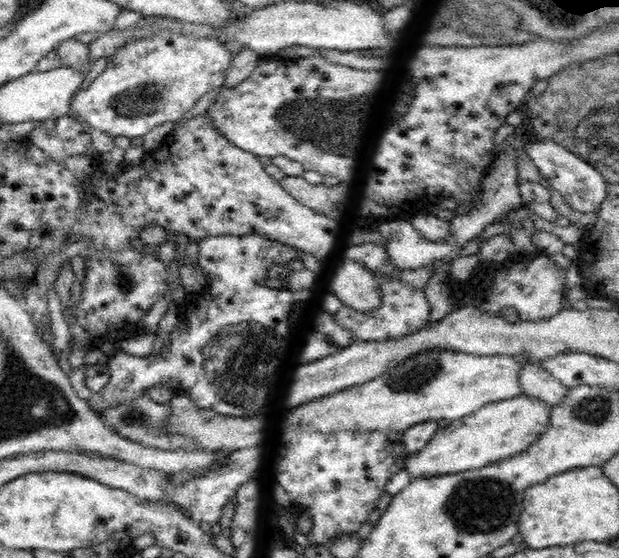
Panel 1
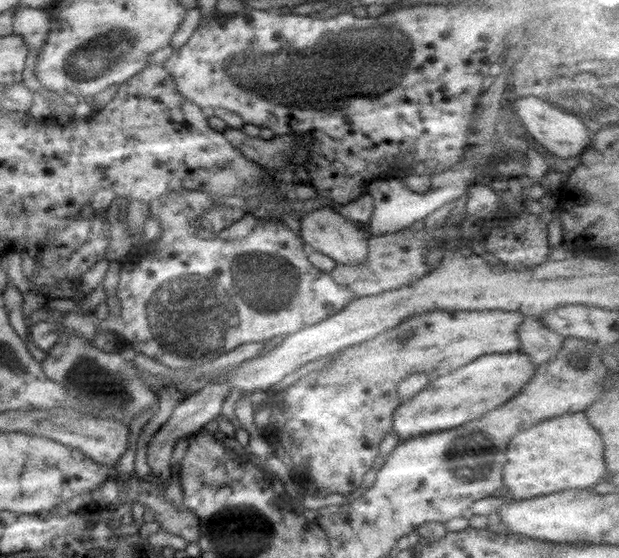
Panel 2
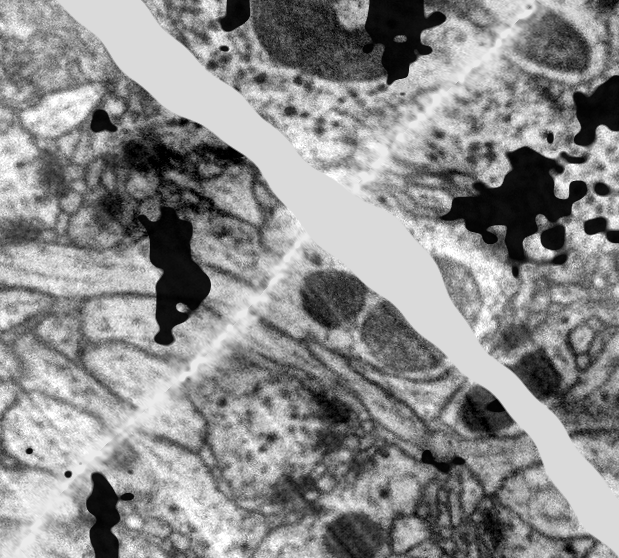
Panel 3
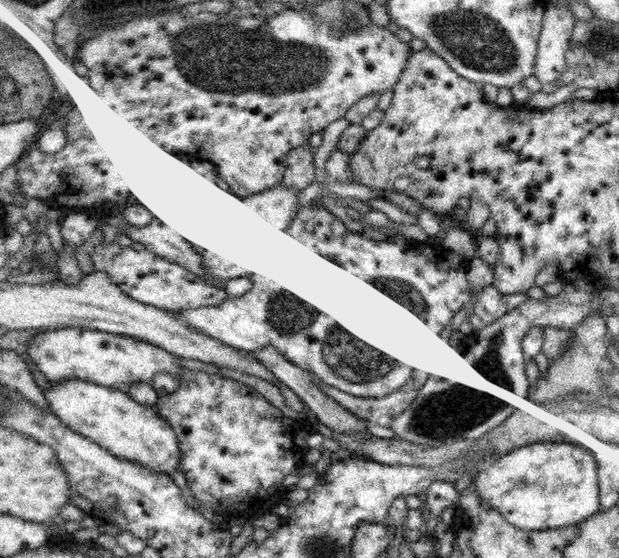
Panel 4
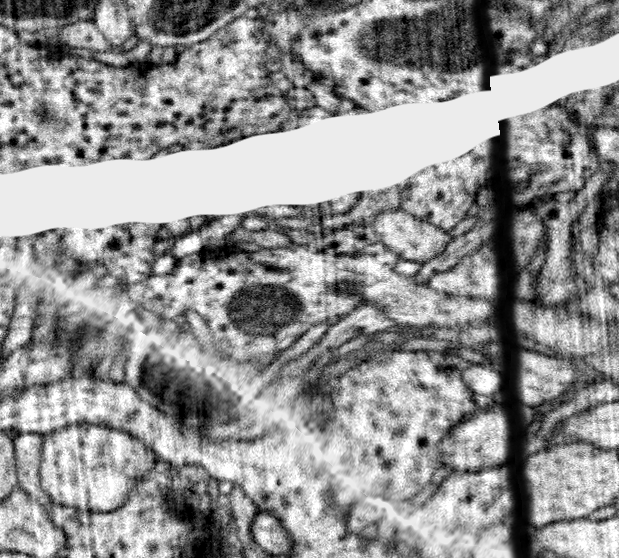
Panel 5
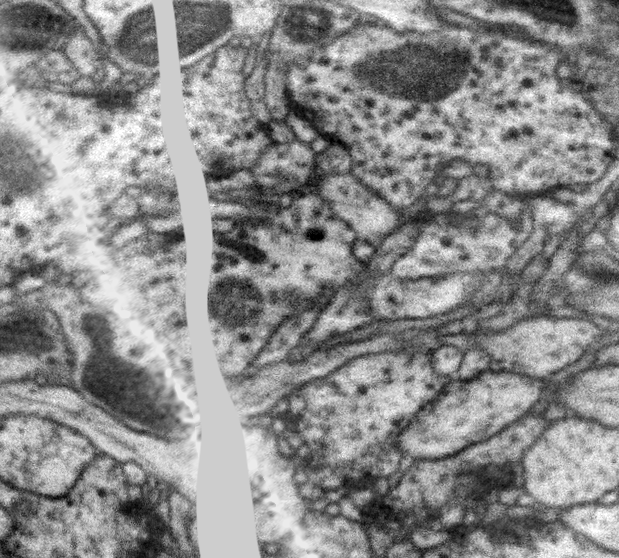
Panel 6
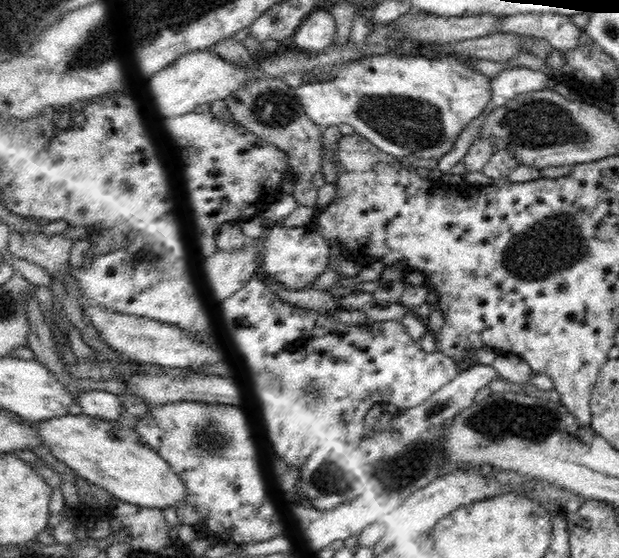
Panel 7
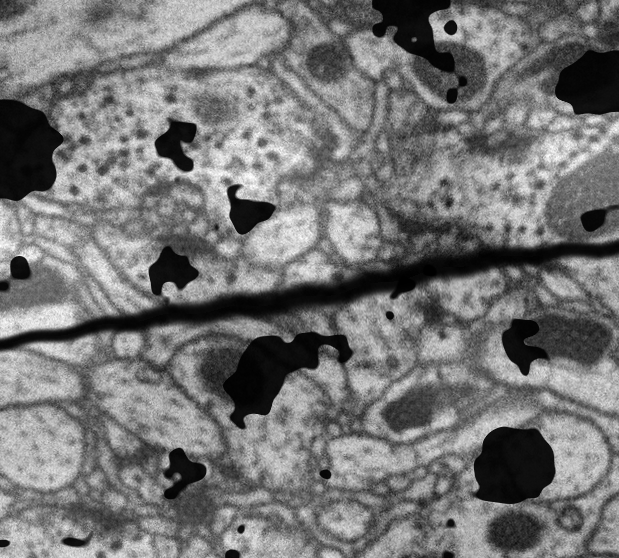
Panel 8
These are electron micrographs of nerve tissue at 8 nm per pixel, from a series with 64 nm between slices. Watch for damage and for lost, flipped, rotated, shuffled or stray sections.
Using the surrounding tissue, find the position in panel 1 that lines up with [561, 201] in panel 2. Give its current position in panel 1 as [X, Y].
[580, 251]

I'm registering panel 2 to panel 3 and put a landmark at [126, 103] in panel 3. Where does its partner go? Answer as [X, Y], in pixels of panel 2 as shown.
[499, 117]

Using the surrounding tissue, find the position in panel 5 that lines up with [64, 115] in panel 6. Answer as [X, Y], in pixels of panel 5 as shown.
[103, 81]

